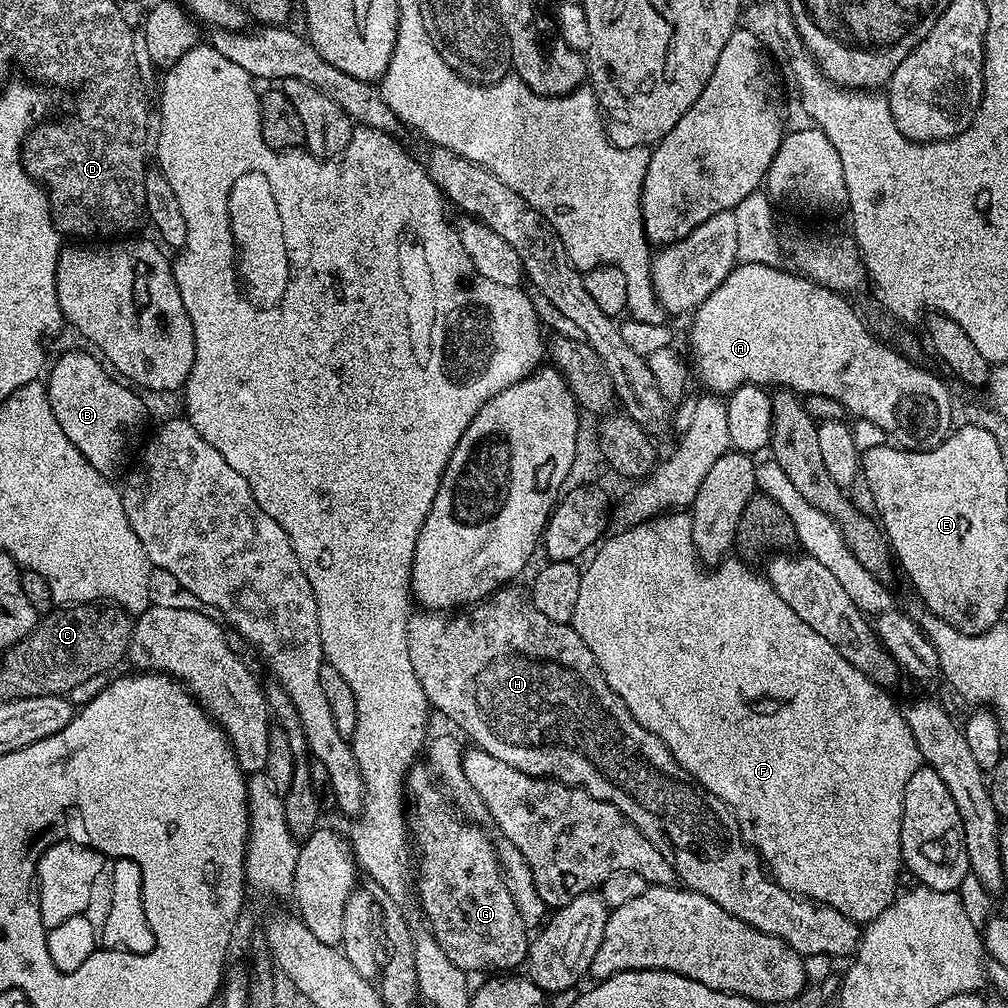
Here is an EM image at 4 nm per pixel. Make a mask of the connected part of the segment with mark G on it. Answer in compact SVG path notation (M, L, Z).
M416 762L409 769L406 783L407 827L411 839L420 847L420 878L416 880L416 892L420 894L420 908L428 919L427 927L445 951L454 966L467 974L504 974L525 963L528 958L530 928L520 916L518 906L504 879L504 869L498 848L476 824L464 824L456 808L440 793L441 785L431 767L424 762Z

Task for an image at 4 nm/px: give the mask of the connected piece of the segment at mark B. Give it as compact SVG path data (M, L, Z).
M91 351L88 352L68 352L65 356L57 358L52 373L50 373L51 368L47 373L48 380L46 376L48 401L54 410L54 418L58 418L58 426L62 426L62 434L66 434L66 438L70 438L70 442L74 442L74 446L78 446L78 450L86 458L86 462L90 466L94 466L94 470L98 470L98 474L109 478L117 478L116 476L120 475L123 477L129 471L130 461L141 443L140 435L144 432L144 400L140 397L143 395L139 391L133 390L127 383L117 379Z

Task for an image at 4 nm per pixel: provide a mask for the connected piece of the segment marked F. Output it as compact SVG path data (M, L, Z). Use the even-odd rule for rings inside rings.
M666 511L622 533L609 535L595 552L596 557L589 562L588 569L585 567L580 573L578 602L574 602L570 623L586 646L590 646L610 690L614 690L614 694L626 702L630 714L634 714L643 728L650 730L668 747L672 759L678 761L703 788L710 790L710 794L732 809L741 841L760 857L771 879L788 892L816 900L846 914L846 918L861 926L876 920L878 914L891 906L898 895L896 883L902 873L900 827L906 782L910 782L912 775L922 766L920 751L914 742L914 734L910 734L903 711L899 707L896 709L895 702L887 696L889 693L883 687L842 658L830 642L798 618L794 610L778 596L771 582L759 571L750 570L743 559L725 558L711 570L705 570L700 557L696 555L692 517L687 511ZM734 570L750 570L747 574L740 574L740 578L746 578L752 586L756 586L752 598L742 598L742 608L738 608L736 614L730 602L730 572Z

